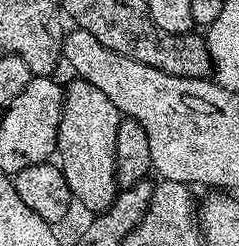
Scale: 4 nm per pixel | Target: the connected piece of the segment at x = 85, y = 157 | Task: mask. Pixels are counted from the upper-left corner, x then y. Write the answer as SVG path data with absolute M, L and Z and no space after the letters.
M81 79L71 80L71 85L68 84L64 89L64 96L62 99L62 118L60 119L60 131L58 132L58 148L56 150L57 156L60 158L62 156L62 161L60 160L60 168L64 179L68 183L70 188L70 196L75 202L78 201L86 209L91 209L89 212L91 214L97 215L103 213L104 210L109 207L114 202L114 197L118 194L120 188L118 179L116 176L116 143L118 142L118 122L120 120L120 114L117 107L112 103L112 99L108 99L108 95L104 95L104 91L100 91L100 87L92 87L92 83Z

